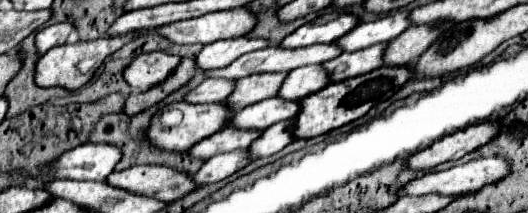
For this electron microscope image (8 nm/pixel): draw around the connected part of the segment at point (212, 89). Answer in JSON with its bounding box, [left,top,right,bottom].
[186,78,236,104]

